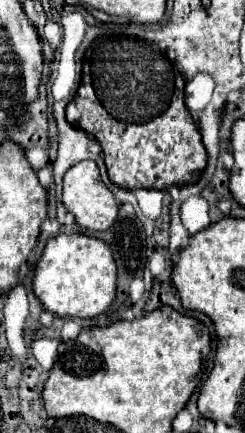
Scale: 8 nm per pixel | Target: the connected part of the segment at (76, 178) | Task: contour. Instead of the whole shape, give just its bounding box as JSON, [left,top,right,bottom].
[62,160,118,230]

